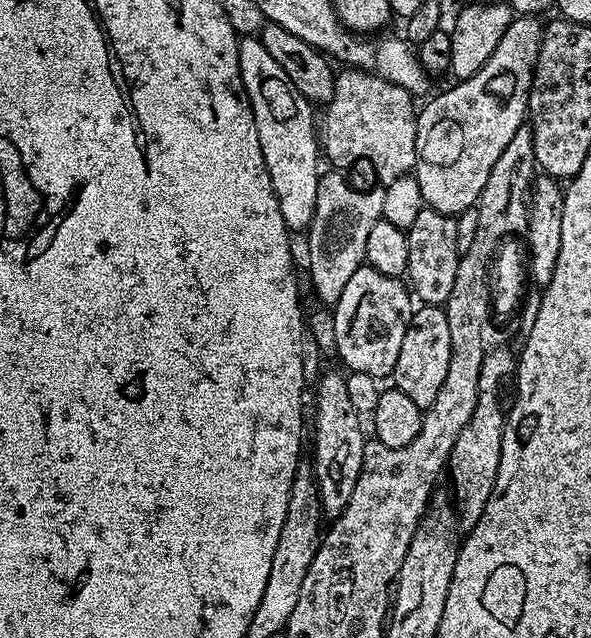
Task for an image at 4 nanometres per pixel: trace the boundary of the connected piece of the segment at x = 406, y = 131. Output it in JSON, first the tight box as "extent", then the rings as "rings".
{"extent":[321,69,417,185],"rings":[[[343,69],[335,76],[333,97],[325,104],[327,111],[327,132],[321,135],[321,151],[332,163],[332,168],[347,169],[350,163],[358,159],[368,159],[380,184],[386,185],[397,181],[397,177],[412,174],[415,170],[415,150],[417,149],[417,129],[415,117],[417,103],[411,92],[401,89],[401,85],[393,85],[385,81],[374,71]]]}

